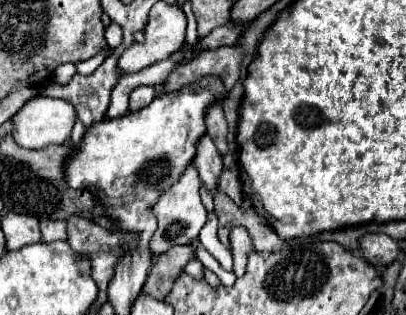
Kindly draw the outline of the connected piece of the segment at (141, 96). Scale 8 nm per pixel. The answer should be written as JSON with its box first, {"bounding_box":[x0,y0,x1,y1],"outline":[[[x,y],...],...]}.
{"bounding_box":[129,87,155,111],"outline":[[[137,87],[129,99],[129,111],[139,111],[145,105],[149,105],[153,99],[155,99],[155,91],[151,87]]]}

